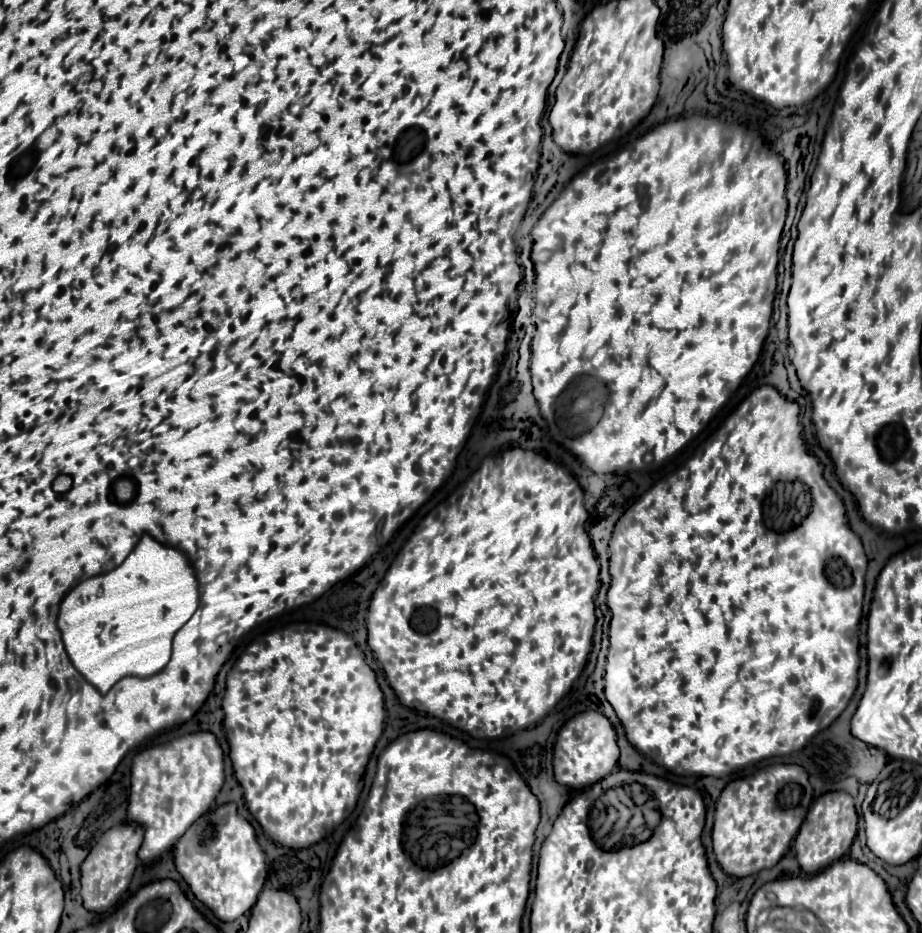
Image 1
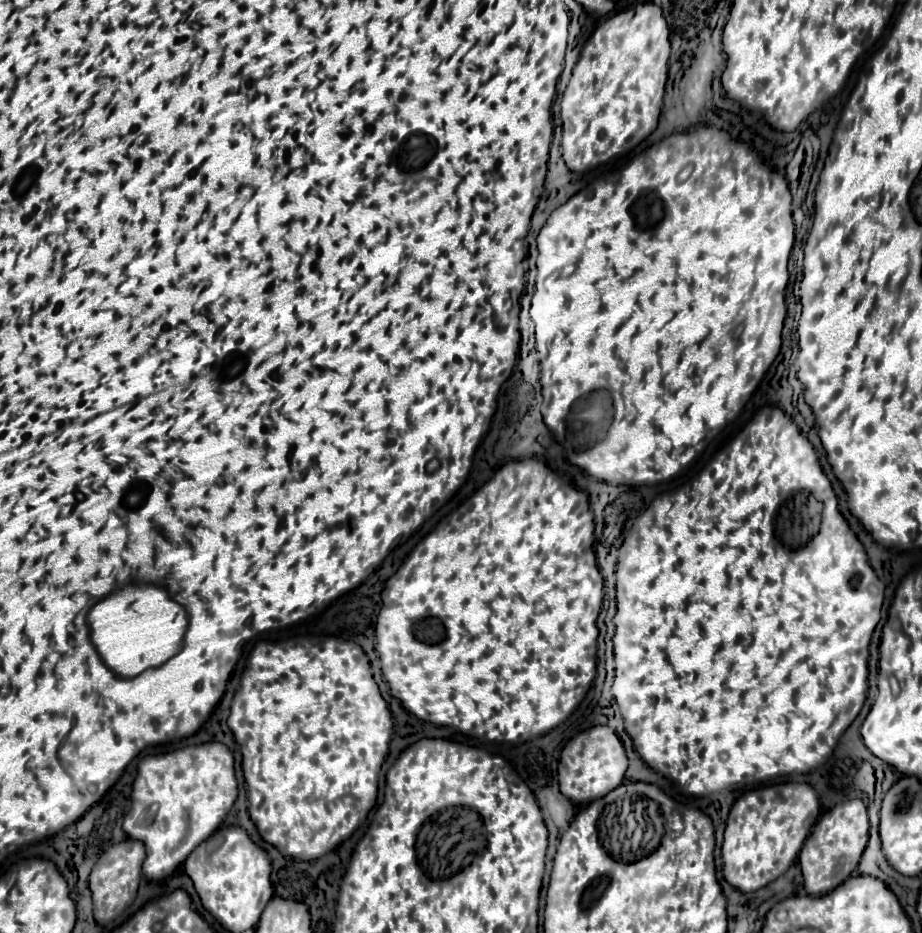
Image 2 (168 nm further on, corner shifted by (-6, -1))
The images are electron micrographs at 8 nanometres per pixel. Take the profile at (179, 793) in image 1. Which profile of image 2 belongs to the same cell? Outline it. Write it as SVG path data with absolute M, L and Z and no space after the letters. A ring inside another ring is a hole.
M212 741L166 755L144 757L138 763L138 775L132 785L132 807L124 817L126 835L142 841L146 847L144 877L162 881L184 865L186 857L222 825L236 797L234 757L224 743ZM150 807L156 809L154 815L146 815Z

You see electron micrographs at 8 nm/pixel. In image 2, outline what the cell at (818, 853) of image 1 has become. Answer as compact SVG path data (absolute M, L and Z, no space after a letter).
M862 799L840 803L828 813L824 813L820 821L814 825L814 831L810 833L810 837L806 839L798 859L804 875L806 893L814 897L826 895L832 889L836 889L840 883L844 883L858 867L862 851L866 849L866 843L868 843L868 813Z

